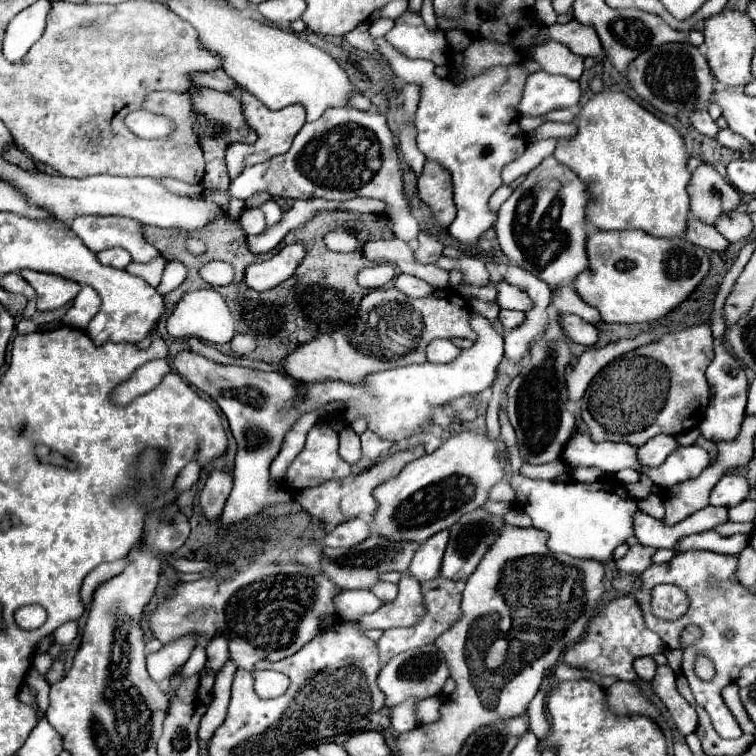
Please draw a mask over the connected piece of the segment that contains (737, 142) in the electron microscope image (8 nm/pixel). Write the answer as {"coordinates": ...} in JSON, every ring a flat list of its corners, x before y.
{"coordinates":[[730,129,720,131,720,133,716,135,716,139,718,139,722,145,730,147,730,149,738,149,738,151,750,151,750,143,748,143,744,137,740,137,738,133,730,131]]}

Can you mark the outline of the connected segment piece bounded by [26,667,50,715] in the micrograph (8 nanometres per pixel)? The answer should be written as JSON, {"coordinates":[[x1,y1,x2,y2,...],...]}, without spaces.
{"coordinates":[[32,667,32,669,28,671,28,675,26,675,26,685,36,691,36,699,38,699,38,705,42,707,42,711,40,711,40,715,42,715,44,709,48,707,48,689,50,689,48,681]]}

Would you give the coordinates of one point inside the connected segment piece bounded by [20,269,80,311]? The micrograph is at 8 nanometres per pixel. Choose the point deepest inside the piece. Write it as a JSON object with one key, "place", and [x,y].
{"place":[53,291]}

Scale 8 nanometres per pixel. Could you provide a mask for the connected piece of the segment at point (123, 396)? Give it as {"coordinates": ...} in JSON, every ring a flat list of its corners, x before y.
{"coordinates":[[165,359,149,361,138,368,126,383,122,383,114,391,114,401,118,405,130,403,134,397,146,393,146,390,154,389,169,372,171,372,171,368]]}

